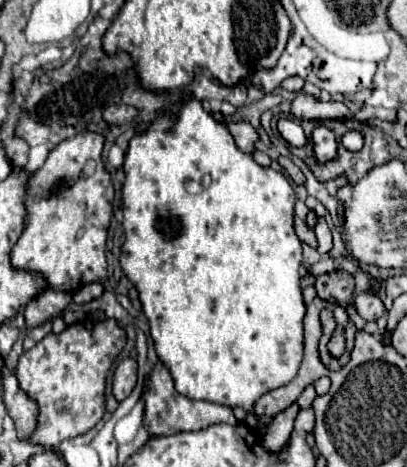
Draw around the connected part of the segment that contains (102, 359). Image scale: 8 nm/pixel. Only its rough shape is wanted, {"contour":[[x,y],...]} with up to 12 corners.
{"contour":[[115,320],[45,336],[17,364],[35,446],[91,430],[123,350]]}

